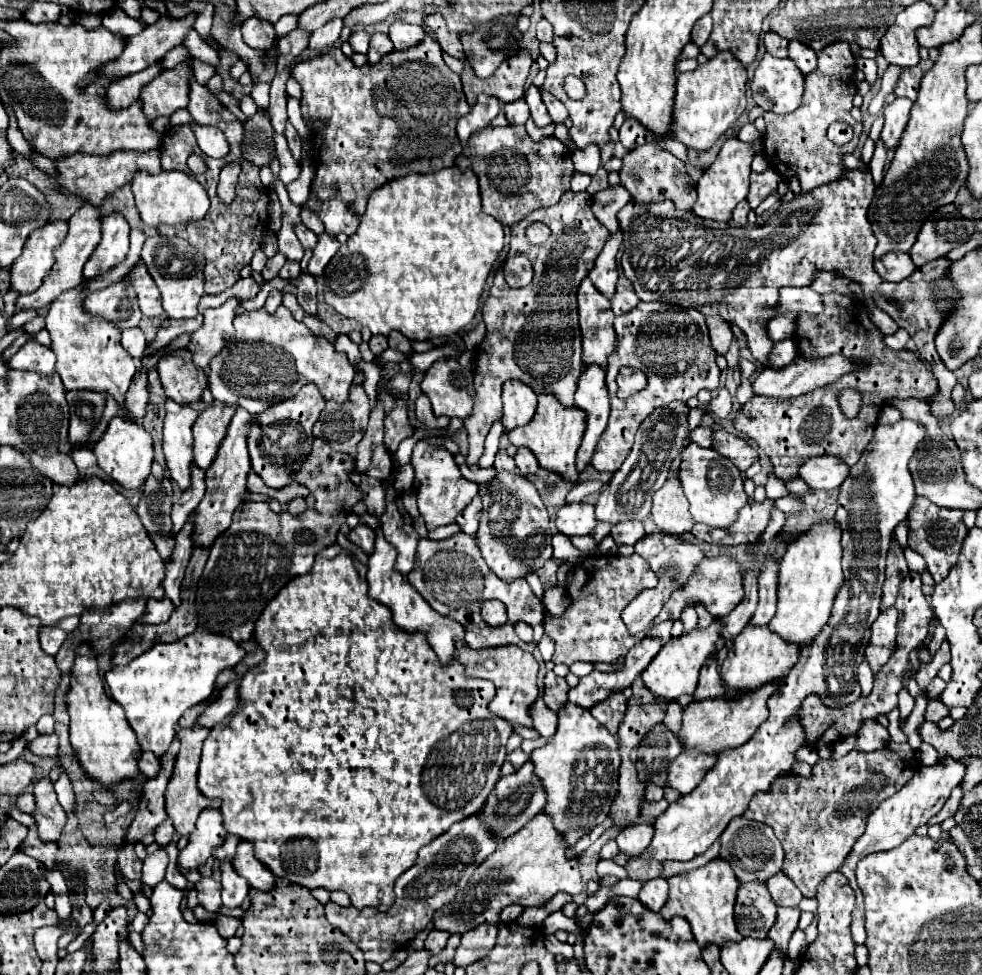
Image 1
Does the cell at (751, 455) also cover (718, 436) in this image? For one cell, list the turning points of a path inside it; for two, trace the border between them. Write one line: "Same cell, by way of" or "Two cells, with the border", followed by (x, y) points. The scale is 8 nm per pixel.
Same cell, by way of (730, 447)

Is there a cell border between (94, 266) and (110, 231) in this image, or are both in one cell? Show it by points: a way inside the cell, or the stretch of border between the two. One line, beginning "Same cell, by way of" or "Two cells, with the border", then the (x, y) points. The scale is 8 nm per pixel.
Same cell, by way of (105, 254), (110, 246)

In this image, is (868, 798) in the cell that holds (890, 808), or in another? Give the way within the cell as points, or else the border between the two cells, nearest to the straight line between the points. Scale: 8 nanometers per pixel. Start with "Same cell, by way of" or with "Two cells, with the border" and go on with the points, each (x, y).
Two cells, with the border (866, 828), (869, 815), (885, 799), (897, 794), (897, 791), (900, 791), (901, 787), (905, 785)

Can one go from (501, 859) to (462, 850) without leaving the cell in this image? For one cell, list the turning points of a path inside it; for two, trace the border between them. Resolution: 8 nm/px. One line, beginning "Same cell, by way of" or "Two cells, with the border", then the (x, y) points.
Two cells, with the border (450, 904), (456, 899), (457, 893), (462, 891), (467, 883), (470, 883), (476, 868), (480, 867), (489, 858), (489, 855), (496, 851), (499, 841)

